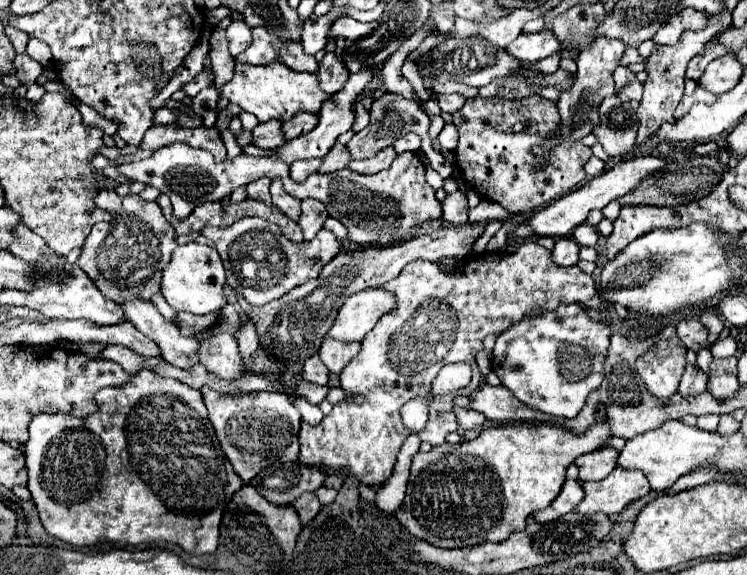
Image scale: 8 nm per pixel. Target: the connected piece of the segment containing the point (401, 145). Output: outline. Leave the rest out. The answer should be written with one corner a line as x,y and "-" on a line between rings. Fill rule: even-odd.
407,133
405,137
401,137
401,139
397,139
395,143
393,143
393,149
395,149
395,153
399,155
399,153
405,153
405,151
419,151
419,147
421,147
421,139
419,139
419,135
415,135
415,133

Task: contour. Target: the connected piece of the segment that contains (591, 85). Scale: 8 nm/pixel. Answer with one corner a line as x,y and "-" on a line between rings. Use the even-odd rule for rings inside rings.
597,37
597,41
589,49
579,53
575,83
557,101
561,123
557,125
555,133
549,135
547,141
571,141
571,143
575,143
575,141
581,141
585,135
593,133
593,129
599,125
599,105
601,105
601,101
605,97
615,95
613,71
615,71
615,67
619,67
625,49
627,49
627,45
619,39

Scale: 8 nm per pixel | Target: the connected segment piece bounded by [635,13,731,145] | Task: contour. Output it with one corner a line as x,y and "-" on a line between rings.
729,13
713,15
709,19
709,25
705,29
701,29
701,31
685,31
681,35
679,45
675,45
675,47
659,47
659,51
649,57
649,63
647,63
649,79
645,81
643,99
641,99
639,107
637,107
637,117
639,117
639,133
637,133
637,139
635,139
637,145
641,145
649,137
655,137
663,123
671,123
671,125
675,123
673,111
675,111
677,103
683,97
683,81
685,81
687,63
691,61
691,57
695,57
705,47
705,43
711,37
715,37
717,33
721,33
727,25
731,25
731,15

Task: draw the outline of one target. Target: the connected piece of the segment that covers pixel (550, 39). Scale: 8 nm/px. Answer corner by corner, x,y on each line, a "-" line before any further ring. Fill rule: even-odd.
541,31
531,35
519,35
511,45
507,45
507,53
515,59
525,61
539,61
543,57
549,57
561,49
561,43
553,35
553,31

